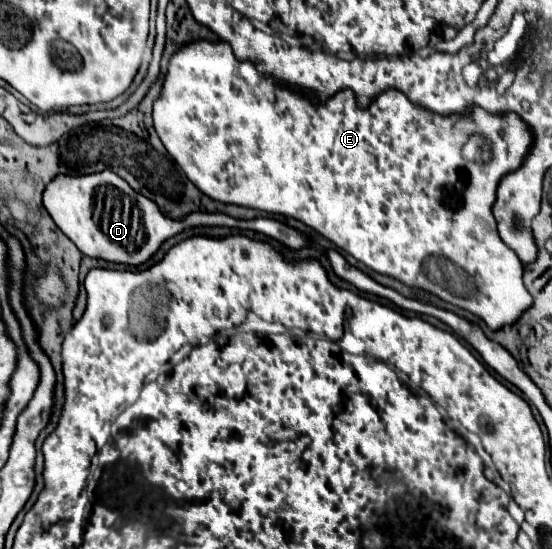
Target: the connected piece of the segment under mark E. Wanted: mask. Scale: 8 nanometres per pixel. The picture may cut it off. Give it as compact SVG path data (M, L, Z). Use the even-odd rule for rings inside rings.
M196 40L196 42L188 42L180 46L178 52L170 56L170 64L164 76L160 98L154 100L152 118L154 118L154 128L164 148L170 152L176 164L180 164L188 180L208 198L216 202L224 202L224 204L236 204L236 206L262 210L266 214L280 214L280 216L290 216L294 220L300 220L302 224L310 226L314 232L330 240L338 250L344 250L346 254L354 256L360 264L368 266L370 270L392 276L406 286L422 288L438 296L444 302L450 302L462 310L468 310L476 314L478 318L482 318L490 330L514 324L516 318L520 318L528 308L532 308L532 296L522 282L524 266L520 258L500 240L498 230L496 230L496 220L490 210L494 204L500 178L518 170L524 158L528 156L530 148L534 146L534 136L532 136L530 126L514 112L490 114L482 110L480 106L472 106L468 112L460 116L440 116L440 114L428 112L426 108L420 108L418 104L412 104L408 96L404 96L404 92L396 92L396 90L382 92L380 96L376 96L376 100L372 100L372 104L368 104L368 108L360 108L356 104L356 96L352 96L352 92L348 90L336 92L336 96L332 96L332 100L324 100L324 104L312 104L312 100L308 100L308 96L304 96L302 92L282 86L272 76L258 72L252 60L238 60L232 54L232 48L228 42ZM470 136L482 136L490 142L490 158L486 162L480 162L480 160L470 162L462 156L462 146L470 140Z

